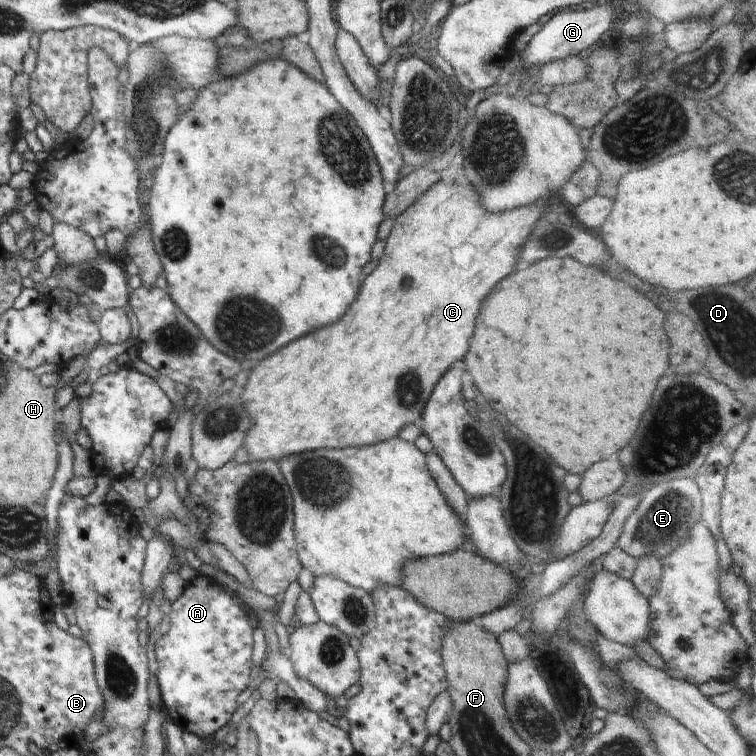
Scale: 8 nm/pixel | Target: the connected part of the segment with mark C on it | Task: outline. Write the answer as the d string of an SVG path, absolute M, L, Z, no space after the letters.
M461 179L453 181L440 180L404 212L401 212L397 217L393 217L393 228L385 240L386 245L381 258L378 260L378 265L366 276L356 300L350 304L346 314L342 314L342 320L338 320L330 326L324 326L320 330L314 330L314 332L290 342L288 346L274 352L272 356L254 363L248 382L241 389L243 405L251 416L251 427L247 430L243 445L246 445L251 456L256 461L272 459L278 462L281 461L282 456L290 456L290 454L306 452L306 450L373 445L398 435L400 429L404 428L406 424L418 423L420 415L442 375L449 371L451 367L462 365L462 360L469 351L469 342L474 332L474 324L479 315L482 301L504 276L516 272L516 268L521 267L519 254L523 244L527 241L527 236L540 220L546 218L545 215L548 213L545 211L546 208L543 203L545 201L500 212L487 211L487 208L483 205L481 194L472 183Z

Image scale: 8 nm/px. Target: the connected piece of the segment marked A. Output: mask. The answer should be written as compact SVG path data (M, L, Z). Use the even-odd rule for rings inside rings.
M198 575L192 582L187 584L184 592L171 602L172 611L169 613L170 616L170 628L168 632L164 635L158 635L158 640L155 643L155 654L158 661L157 670L157 684L159 686L159 693L162 697L163 710L169 713L168 718L170 718L175 724L180 726L180 728L186 732L191 732L196 734L201 739L208 734L218 733L219 730L228 722L232 714L236 711L238 705L236 704L236 698L240 692L245 690L248 685L251 684L250 672L252 672L252 648L253 648L253 638L252 634L254 628L250 626L248 620L246 619L246 614L244 614L245 604L239 605L233 595L226 594L224 589L216 580L210 577Z

